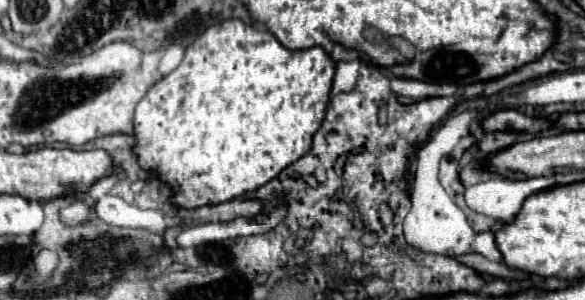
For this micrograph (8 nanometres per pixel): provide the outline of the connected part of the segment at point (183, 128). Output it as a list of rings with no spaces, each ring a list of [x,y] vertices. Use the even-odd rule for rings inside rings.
[[[225,20],[209,26],[193,44],[187,46],[185,58],[181,64],[167,74],[163,80],[151,86],[151,90],[143,96],[143,100],[135,108],[135,152],[139,156],[139,164],[147,170],[157,172],[169,186],[175,186],[175,204],[183,208],[199,208],[205,204],[219,204],[231,198],[237,198],[245,192],[257,190],[259,186],[267,184],[275,176],[279,176],[281,170],[297,162],[303,154],[307,154],[313,146],[313,136],[319,130],[327,104],[331,98],[331,86],[333,86],[333,76],[335,76],[335,60],[323,50],[323,48],[309,48],[309,50],[287,50],[285,46],[279,44],[279,40],[267,32],[267,30],[257,30],[249,24],[243,24],[241,20]]]

